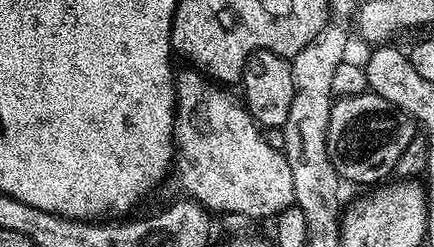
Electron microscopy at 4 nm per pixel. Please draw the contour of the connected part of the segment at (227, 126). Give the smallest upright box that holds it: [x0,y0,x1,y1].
[172,69,296,220]

